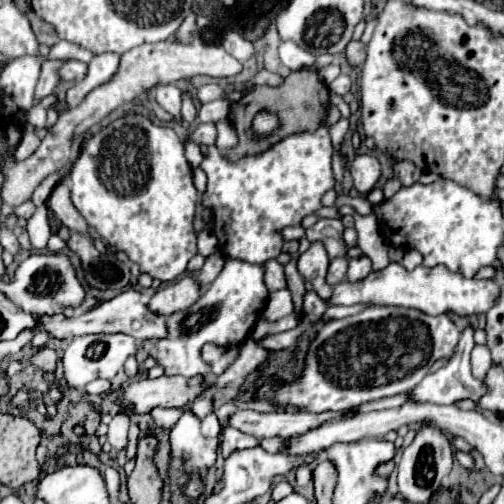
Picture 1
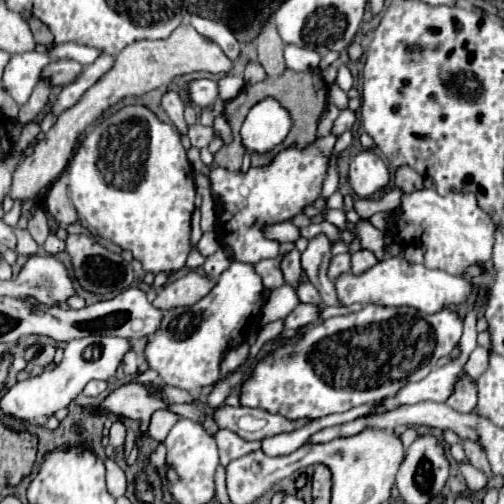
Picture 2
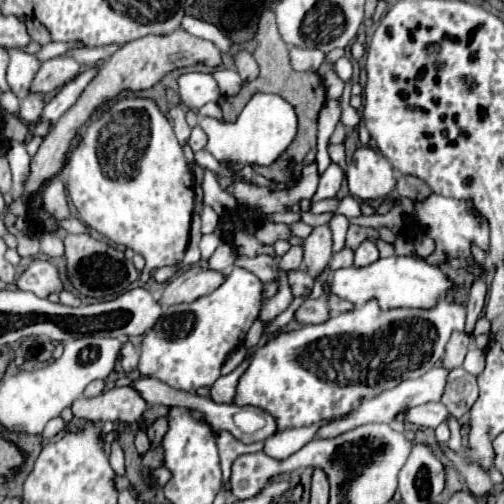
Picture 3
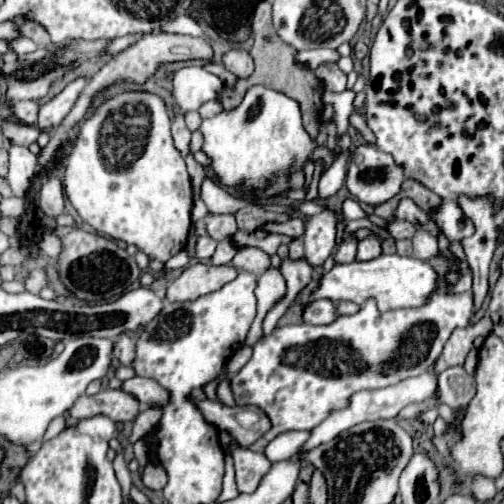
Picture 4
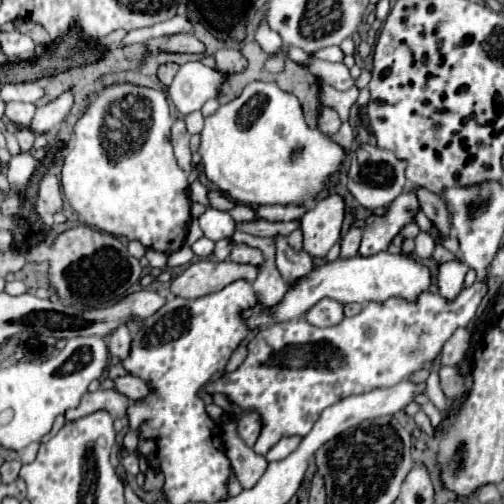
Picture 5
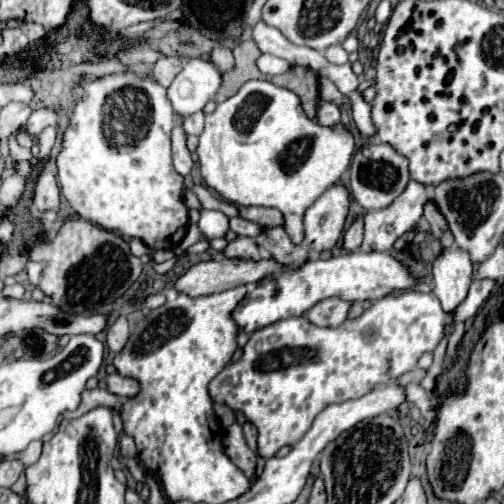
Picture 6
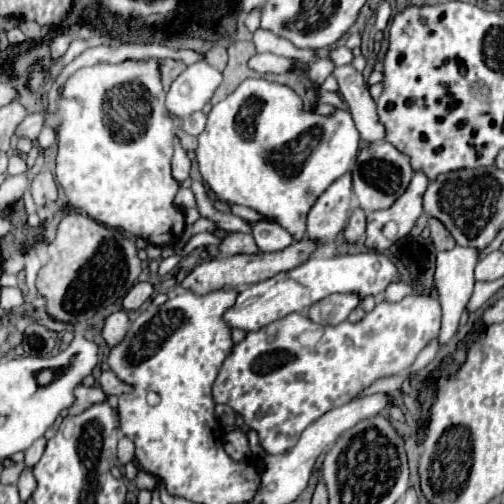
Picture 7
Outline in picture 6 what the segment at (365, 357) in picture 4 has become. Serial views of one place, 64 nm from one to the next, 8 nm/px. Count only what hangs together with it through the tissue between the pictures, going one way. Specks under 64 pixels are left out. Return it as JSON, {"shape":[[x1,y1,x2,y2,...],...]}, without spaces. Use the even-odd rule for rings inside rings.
{"shape":[[474,280,468,292,468,298,464,300,464,304,460,304,460,312,456,314,458,320,464,322,472,318,478,312,478,308,486,302,486,298,492,294,494,286,496,286,494,280],[402,292,400,296,374,300,372,306,360,318,346,318,338,328,322,328,308,322,304,316,292,316,278,320,266,328,252,332,242,356,236,362,224,366,224,370,210,382,210,396,214,402,222,402,232,410,240,410,250,424,258,428,258,452,268,458,282,446,292,446,308,424,328,406,340,404,352,398,360,398,378,384,388,384,400,374,412,370,424,352,432,352,444,336,444,324,450,320,440,308,440,300,426,292]]}

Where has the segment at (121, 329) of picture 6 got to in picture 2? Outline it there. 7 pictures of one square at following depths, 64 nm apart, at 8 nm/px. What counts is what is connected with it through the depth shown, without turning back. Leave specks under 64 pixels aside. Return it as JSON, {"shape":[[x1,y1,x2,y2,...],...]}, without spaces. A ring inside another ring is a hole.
{"shape":[[128,350,124,360,122,360,122,368,124,368,124,374,128,376,134,376,138,372,138,356,134,350]]}

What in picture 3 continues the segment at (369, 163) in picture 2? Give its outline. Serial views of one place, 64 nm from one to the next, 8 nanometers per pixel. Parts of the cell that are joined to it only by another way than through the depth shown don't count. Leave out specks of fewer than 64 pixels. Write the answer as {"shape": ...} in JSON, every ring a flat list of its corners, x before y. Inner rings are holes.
{"shape":[[360,146,346,168,350,194,362,202,386,198,396,188,396,172,390,160,372,146]]}

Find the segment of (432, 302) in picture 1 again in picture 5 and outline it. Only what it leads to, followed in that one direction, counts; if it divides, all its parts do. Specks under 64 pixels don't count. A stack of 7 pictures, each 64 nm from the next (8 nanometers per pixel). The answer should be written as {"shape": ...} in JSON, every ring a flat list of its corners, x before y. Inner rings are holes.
{"shape":[[378,252,372,256,352,256,352,258,338,258,334,262,326,262,320,266,314,266,308,276,302,278,302,286,294,286,294,296,284,296,278,304,274,306,262,306,256,302,254,308,248,308,242,312,242,318,248,326,248,330,270,326,274,322,284,322,298,318,306,314,310,306,320,302,322,298,332,298,342,304,348,302,384,302,392,296,400,296,406,300,414,300,420,292,424,292,430,286,430,272,426,266,404,258,400,254,390,254,390,252]]}

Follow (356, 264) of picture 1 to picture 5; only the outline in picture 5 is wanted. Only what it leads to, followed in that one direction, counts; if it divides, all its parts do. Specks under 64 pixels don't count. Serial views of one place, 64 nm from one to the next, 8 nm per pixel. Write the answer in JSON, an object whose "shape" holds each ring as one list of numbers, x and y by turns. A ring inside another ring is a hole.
{"shape":[[406,190,402,192,388,208,384,214,370,214,364,224,364,238,360,244,360,254,370,256,382,250,388,250,392,238,400,234,400,230,414,222,416,214,420,212,418,206,418,196,416,190]]}

